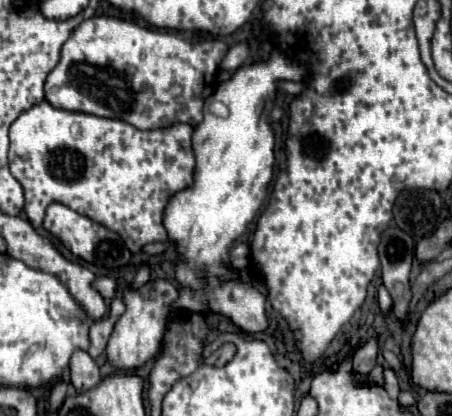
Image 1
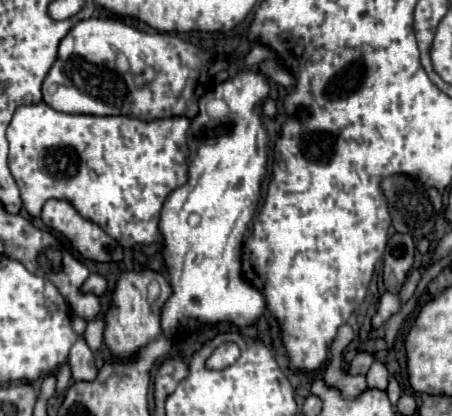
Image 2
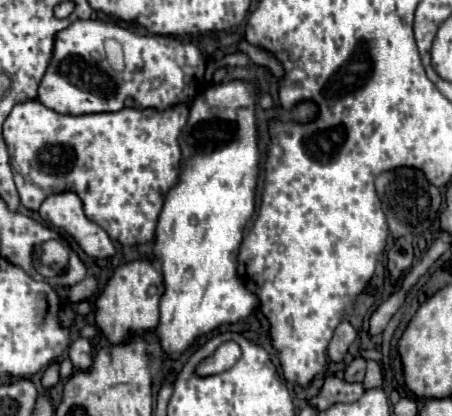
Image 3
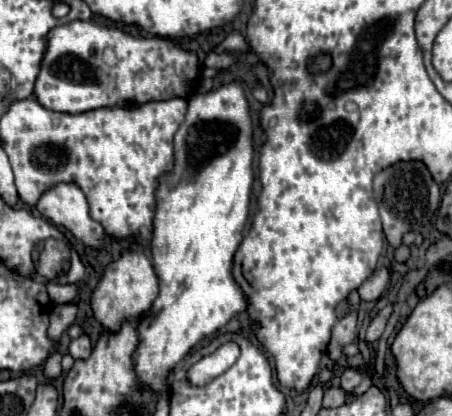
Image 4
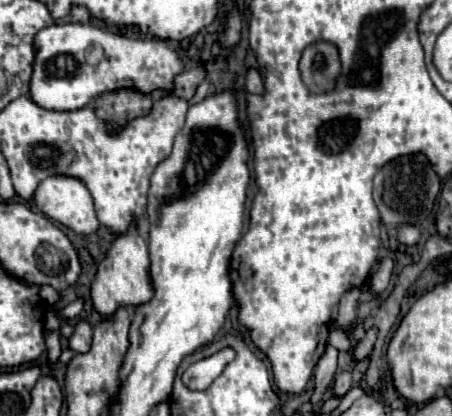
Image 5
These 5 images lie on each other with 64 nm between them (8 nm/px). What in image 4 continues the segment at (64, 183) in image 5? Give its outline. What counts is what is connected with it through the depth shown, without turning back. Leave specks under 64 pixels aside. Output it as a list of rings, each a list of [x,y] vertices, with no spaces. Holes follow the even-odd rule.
[[[60,182],[50,186],[36,202],[36,210],[50,222],[70,230],[86,246],[102,246],[104,228],[92,220],[86,194],[76,184]]]

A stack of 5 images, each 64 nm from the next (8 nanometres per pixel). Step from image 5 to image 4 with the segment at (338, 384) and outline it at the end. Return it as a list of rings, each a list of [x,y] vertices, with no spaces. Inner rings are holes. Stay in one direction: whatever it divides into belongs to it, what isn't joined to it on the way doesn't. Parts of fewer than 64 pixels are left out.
[[[346,368],[342,372],[342,376],[340,376],[340,388],[344,392],[350,392],[352,388],[356,388],[360,384],[360,380],[362,380],[362,376],[360,376],[360,372],[356,368]]]

